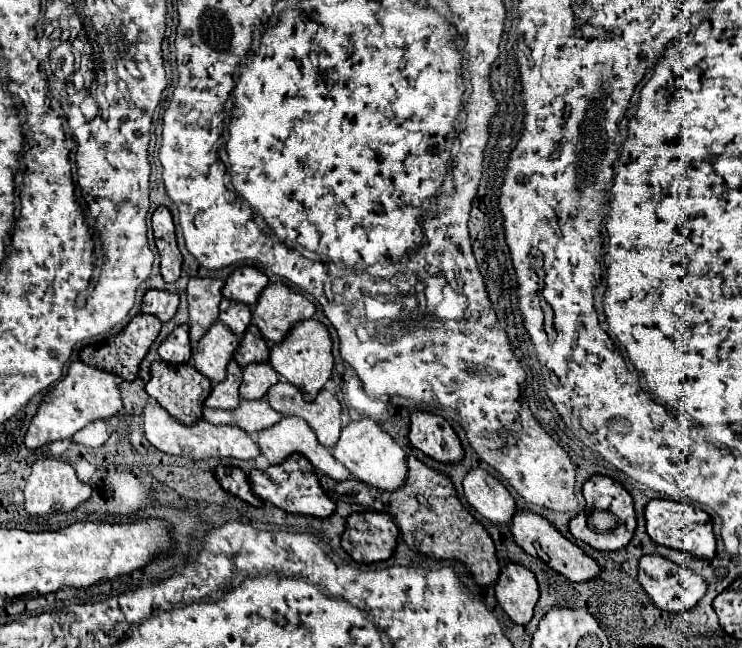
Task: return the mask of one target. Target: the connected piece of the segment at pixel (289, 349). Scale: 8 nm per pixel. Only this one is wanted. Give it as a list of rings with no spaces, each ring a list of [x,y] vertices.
[[[315,318],[297,322],[279,344],[273,344],[269,352],[269,364],[289,384],[299,388],[307,402],[311,402],[317,396],[317,392],[323,388],[323,384],[331,378],[333,356],[331,356],[331,338],[327,328]]]

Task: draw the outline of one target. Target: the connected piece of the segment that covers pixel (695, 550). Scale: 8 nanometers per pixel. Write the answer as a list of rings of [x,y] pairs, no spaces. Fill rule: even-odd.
[[[651,500],[645,508],[645,518],[647,518],[647,534],[651,536],[653,542],[667,546],[667,548],[677,548],[685,550],[697,558],[713,558],[715,556],[715,536],[711,530],[709,514],[697,508],[691,508],[683,502],[677,500]]]

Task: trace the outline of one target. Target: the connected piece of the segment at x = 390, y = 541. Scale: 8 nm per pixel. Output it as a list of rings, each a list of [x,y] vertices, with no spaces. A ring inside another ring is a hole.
[[[355,512],[347,518],[341,546],[355,562],[371,564],[393,554],[397,536],[397,522],[387,512]]]

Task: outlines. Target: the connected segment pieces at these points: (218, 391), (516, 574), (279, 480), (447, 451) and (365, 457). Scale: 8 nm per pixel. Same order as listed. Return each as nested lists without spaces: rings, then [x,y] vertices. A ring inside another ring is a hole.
[[[231,360],[227,366],[225,380],[213,386],[209,398],[205,400],[205,406],[221,408],[221,410],[237,408],[237,404],[241,402],[241,396],[237,392],[239,384],[241,384],[241,366],[235,360]]]
[[[507,564],[495,582],[495,596],[513,622],[527,624],[539,598],[535,574],[521,564]]]
[[[291,454],[281,464],[269,466],[267,470],[251,470],[249,472],[251,490],[265,502],[275,504],[277,508],[291,514],[313,514],[313,516],[329,516],[335,510],[335,502],[323,492],[315,468],[303,454]]]
[[[425,410],[411,412],[409,440],[415,448],[439,462],[459,462],[463,458],[461,442],[443,416]]]
[[[371,418],[349,422],[341,432],[339,442],[333,446],[333,456],[343,466],[347,466],[353,478],[381,490],[397,490],[405,482],[405,476],[407,476],[403,448],[397,446],[397,442],[385,430],[381,430],[377,422]]]

